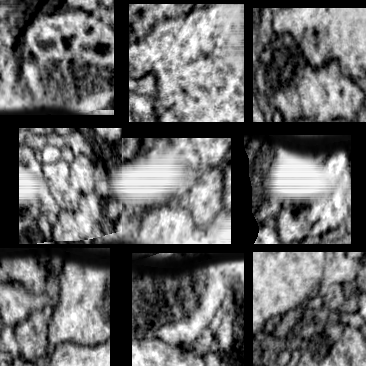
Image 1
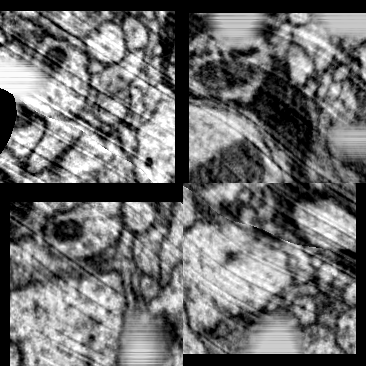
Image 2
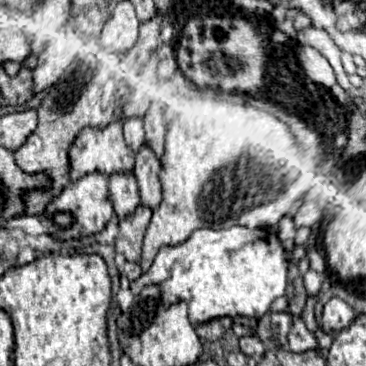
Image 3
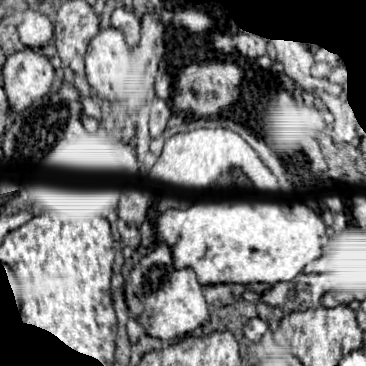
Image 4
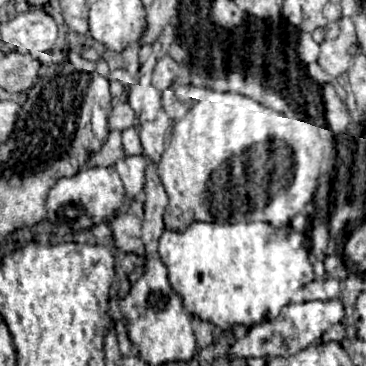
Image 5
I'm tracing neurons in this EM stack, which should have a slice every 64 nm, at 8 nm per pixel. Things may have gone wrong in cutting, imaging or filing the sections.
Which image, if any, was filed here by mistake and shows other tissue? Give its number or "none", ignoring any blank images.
none

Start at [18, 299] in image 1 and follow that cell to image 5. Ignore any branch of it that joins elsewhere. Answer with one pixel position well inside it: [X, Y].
[132, 169]

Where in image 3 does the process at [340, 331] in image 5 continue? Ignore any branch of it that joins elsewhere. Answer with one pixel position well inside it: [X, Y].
[301, 338]

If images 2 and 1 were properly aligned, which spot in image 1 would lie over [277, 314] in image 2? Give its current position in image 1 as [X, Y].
[313, 311]

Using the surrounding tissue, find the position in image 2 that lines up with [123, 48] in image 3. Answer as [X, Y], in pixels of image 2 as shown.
[110, 59]

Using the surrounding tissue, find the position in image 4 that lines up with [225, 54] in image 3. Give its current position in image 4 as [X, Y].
[217, 89]

